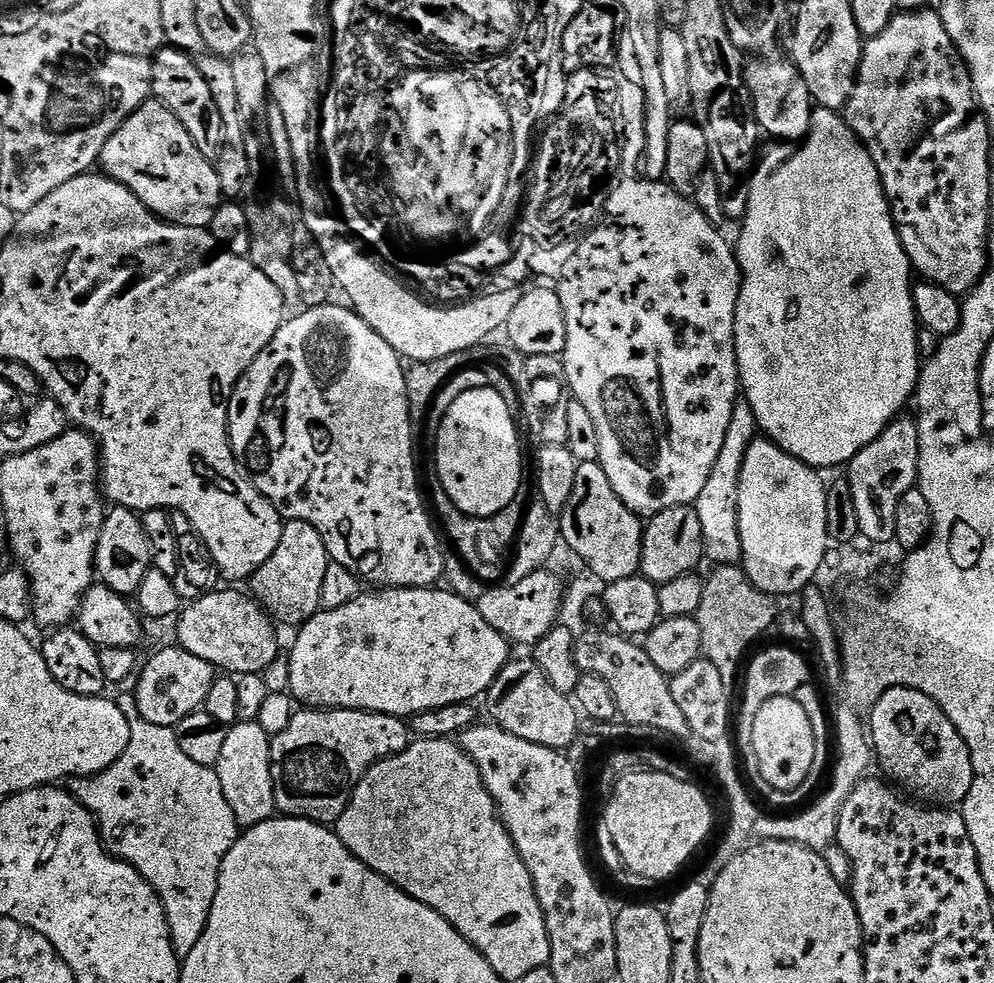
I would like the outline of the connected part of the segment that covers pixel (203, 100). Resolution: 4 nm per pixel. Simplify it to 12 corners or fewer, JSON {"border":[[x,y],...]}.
{"border":[[165,46],[152,60],[152,96],[186,126],[210,161],[224,123],[202,70]]}

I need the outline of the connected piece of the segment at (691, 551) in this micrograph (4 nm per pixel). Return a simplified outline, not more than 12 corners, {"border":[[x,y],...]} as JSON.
{"border":[[690,504],[647,521],[640,572],[651,584],[695,573],[705,559]]}

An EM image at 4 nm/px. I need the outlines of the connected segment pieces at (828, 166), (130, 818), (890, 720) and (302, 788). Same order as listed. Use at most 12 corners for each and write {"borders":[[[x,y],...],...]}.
{"borders":[[[834,108],[759,157],[736,357],[847,465],[915,397],[914,269]],[[132,720],[75,777],[109,853],[160,895],[176,955],[242,835],[216,769]],[[913,688],[870,710],[871,747],[897,780],[940,806],[976,777],[950,718]],[[297,711],[272,737],[276,807],[335,825],[406,750],[399,716]]]}

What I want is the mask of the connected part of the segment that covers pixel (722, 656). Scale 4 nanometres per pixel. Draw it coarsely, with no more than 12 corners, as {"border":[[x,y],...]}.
{"border":[[743,567],[704,581],[703,659],[738,688],[744,651],[778,608]]}

